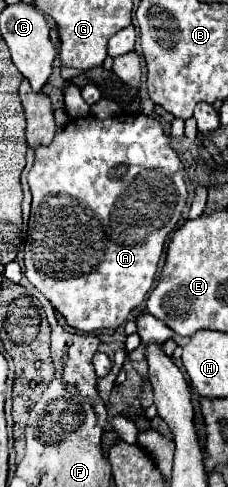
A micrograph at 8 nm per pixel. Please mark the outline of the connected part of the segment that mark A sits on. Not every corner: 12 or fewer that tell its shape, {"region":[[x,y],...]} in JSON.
{"region":[[161,122],[35,150],[25,276],[71,328],[145,300],[189,198]]}

